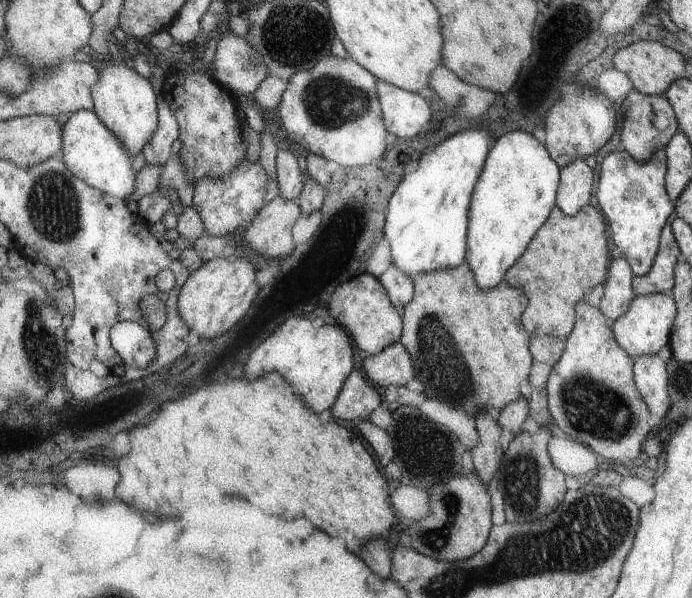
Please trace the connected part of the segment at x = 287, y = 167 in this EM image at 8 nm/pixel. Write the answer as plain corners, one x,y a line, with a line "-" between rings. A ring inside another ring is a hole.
277,149
275,157
278,195
285,200
296,200
303,183
301,172
291,149

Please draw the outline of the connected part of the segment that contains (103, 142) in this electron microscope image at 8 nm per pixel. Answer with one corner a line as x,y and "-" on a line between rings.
75,111
62,126
62,148
59,157
87,186
110,193
123,200
133,192
135,172
131,170
131,157
114,134
98,119
94,111

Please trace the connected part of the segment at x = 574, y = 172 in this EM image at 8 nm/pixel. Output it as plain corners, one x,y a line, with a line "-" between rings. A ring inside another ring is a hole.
574,160
561,168
554,206
572,217
585,207
591,196
593,174
583,160

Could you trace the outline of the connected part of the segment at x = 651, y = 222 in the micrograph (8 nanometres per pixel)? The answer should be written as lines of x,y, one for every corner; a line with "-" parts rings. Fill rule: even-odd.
659,149
649,160
640,161
625,150
606,151
599,170
595,198
606,216
611,242
623,253
633,275
641,277
653,266
662,228
673,212
665,187
666,152

